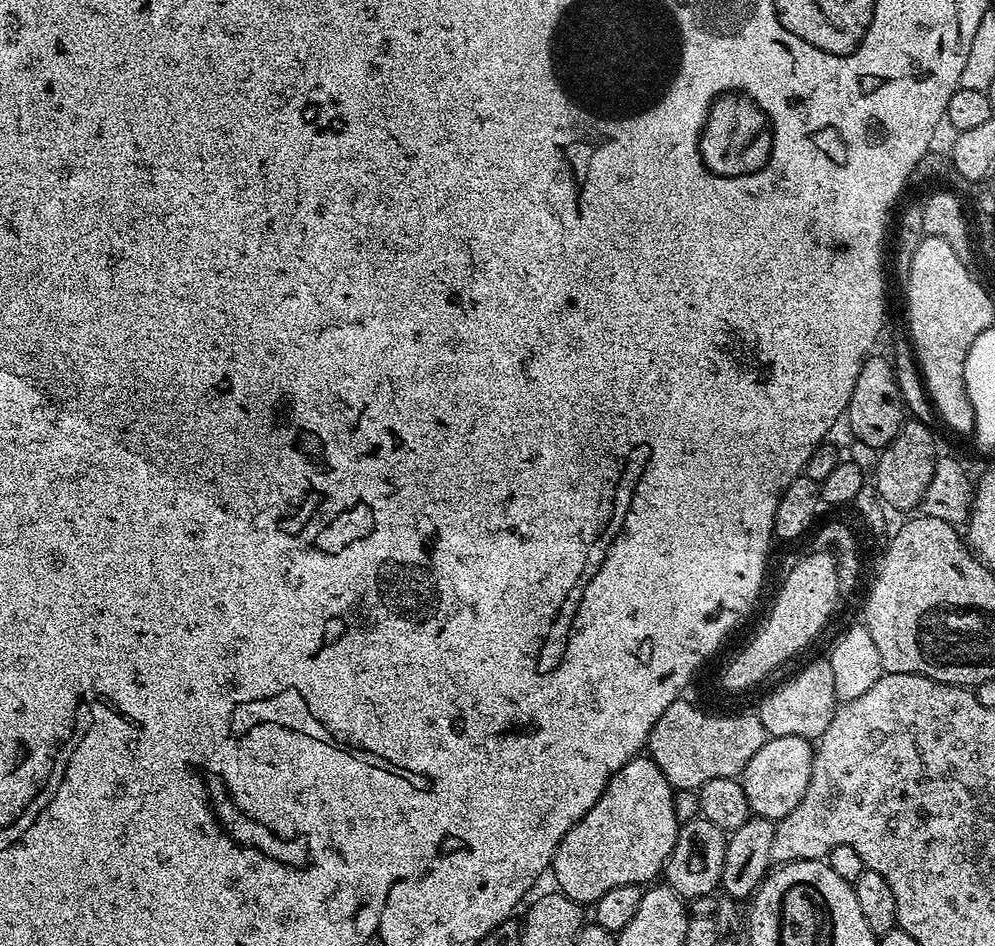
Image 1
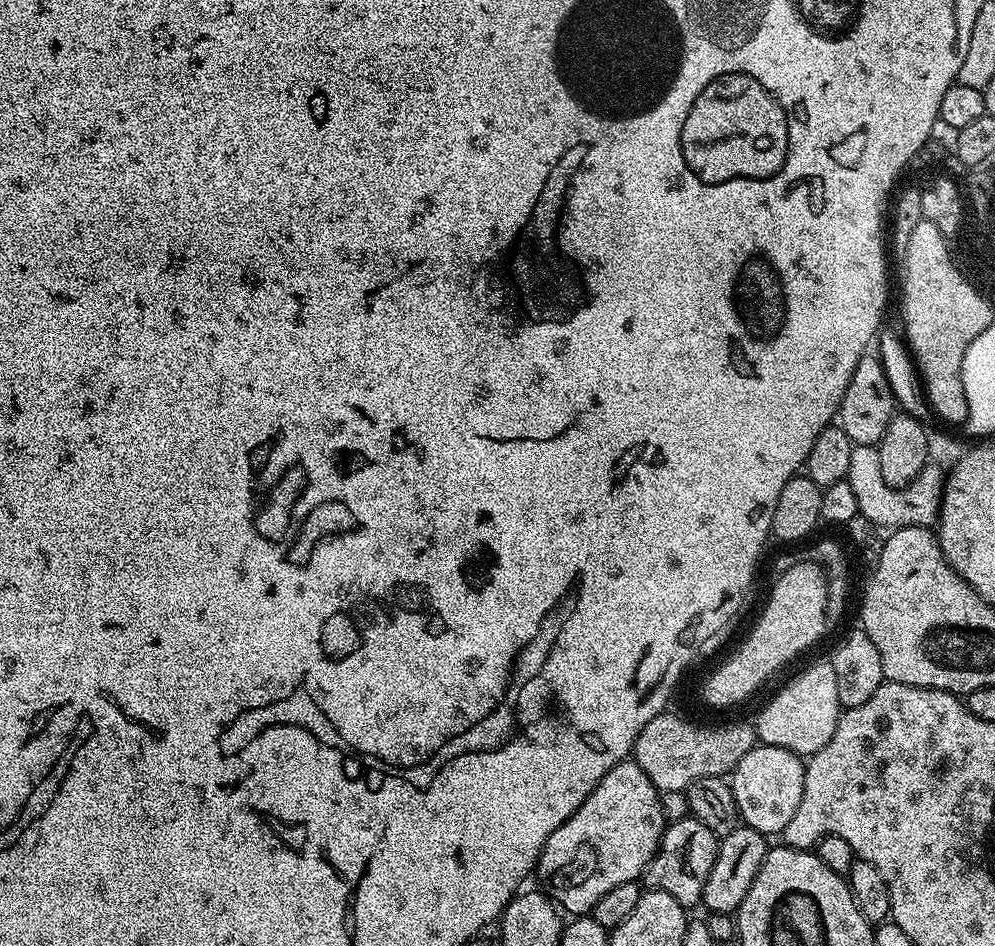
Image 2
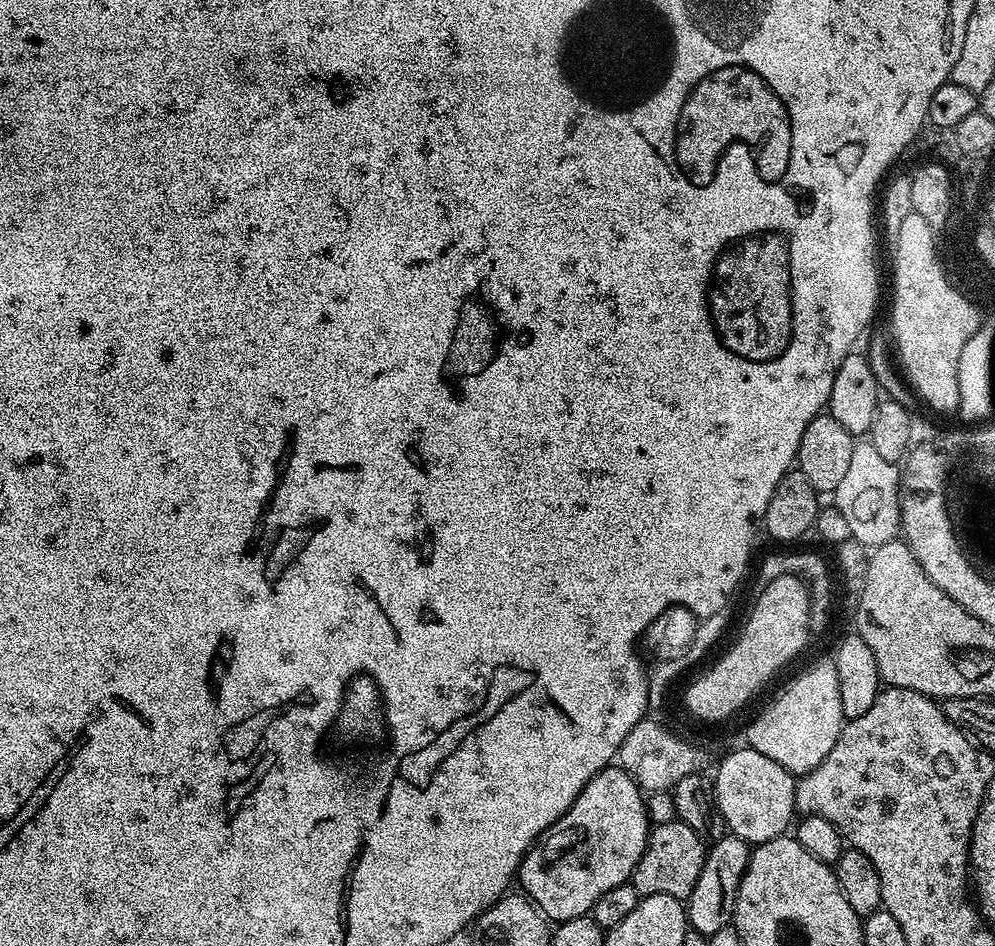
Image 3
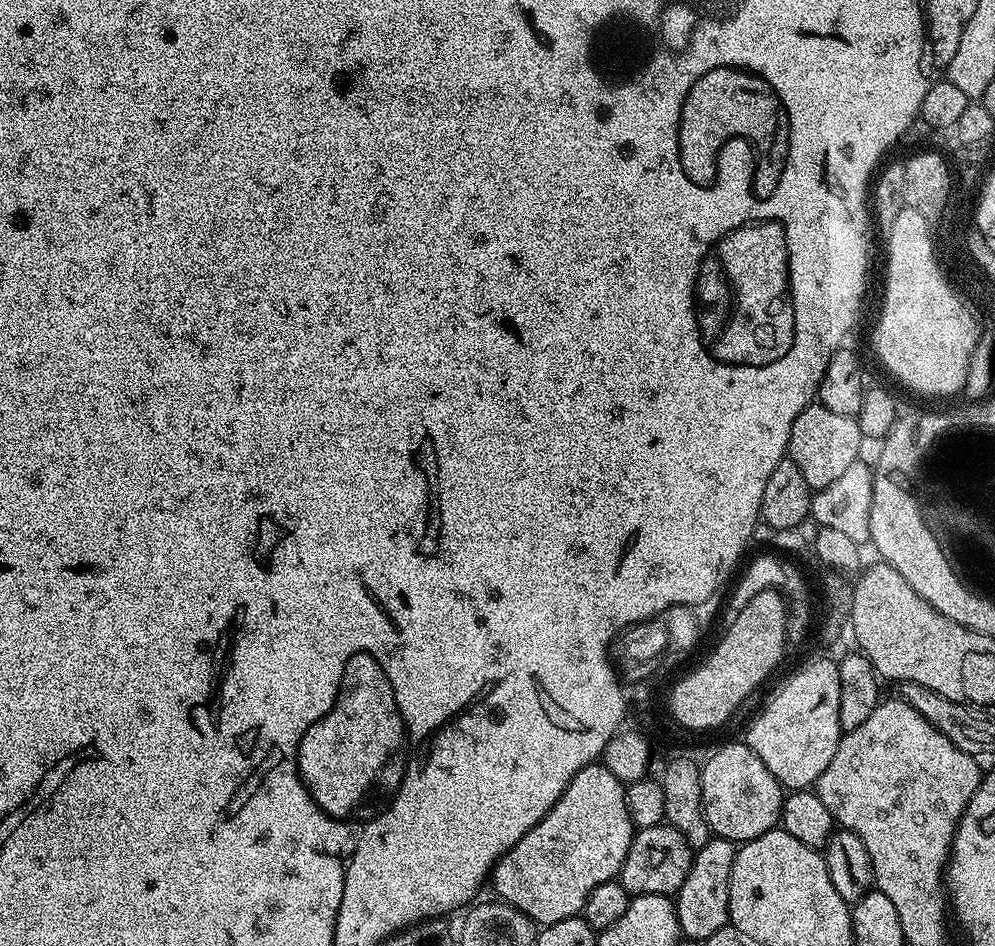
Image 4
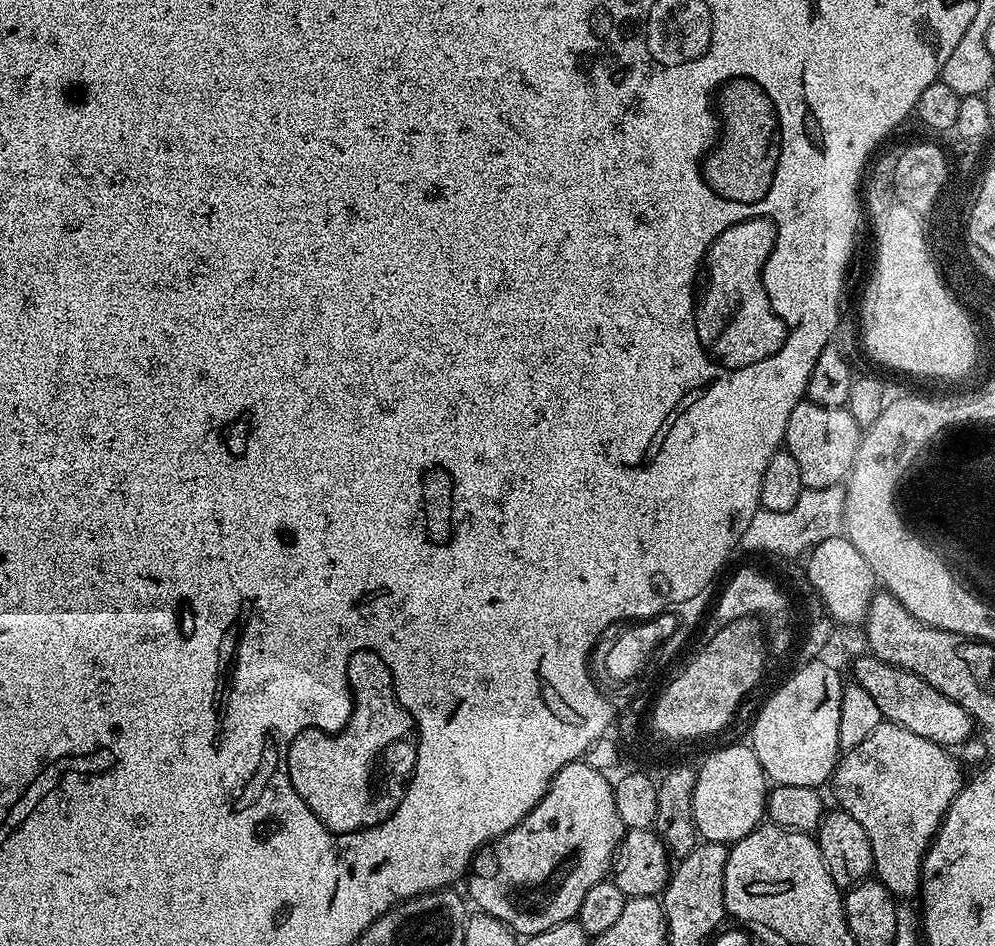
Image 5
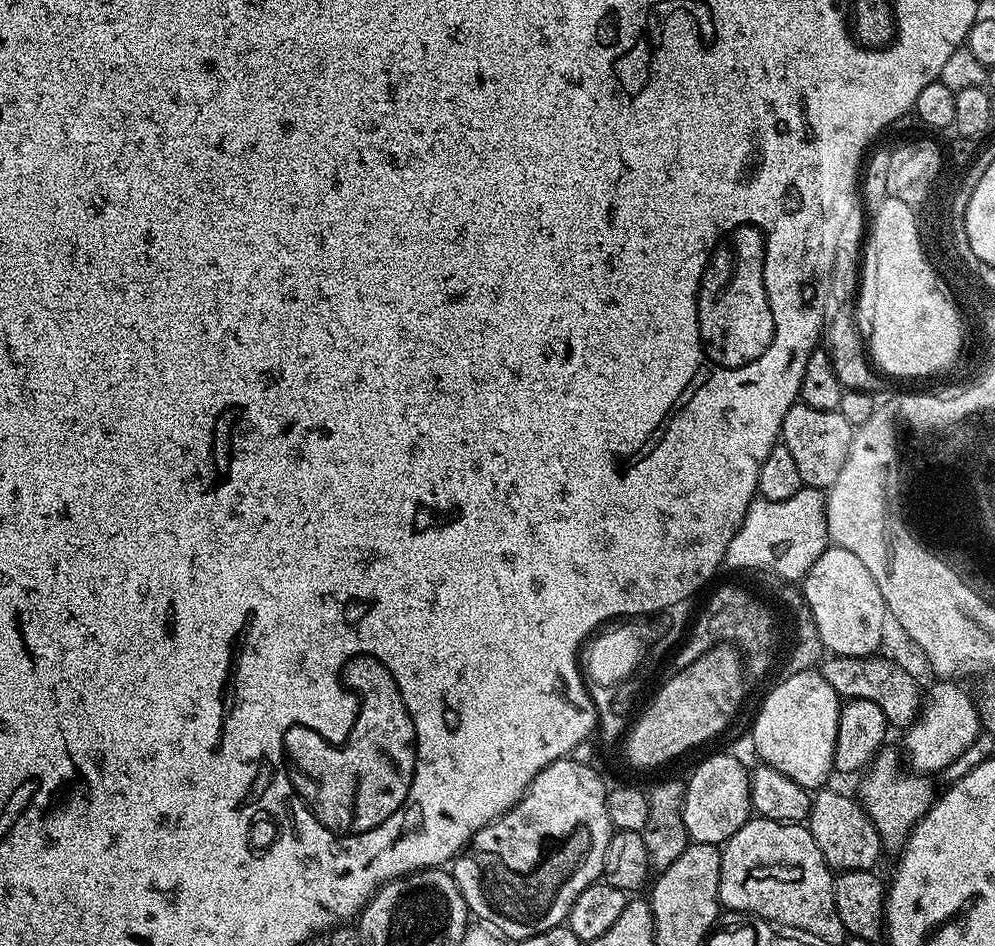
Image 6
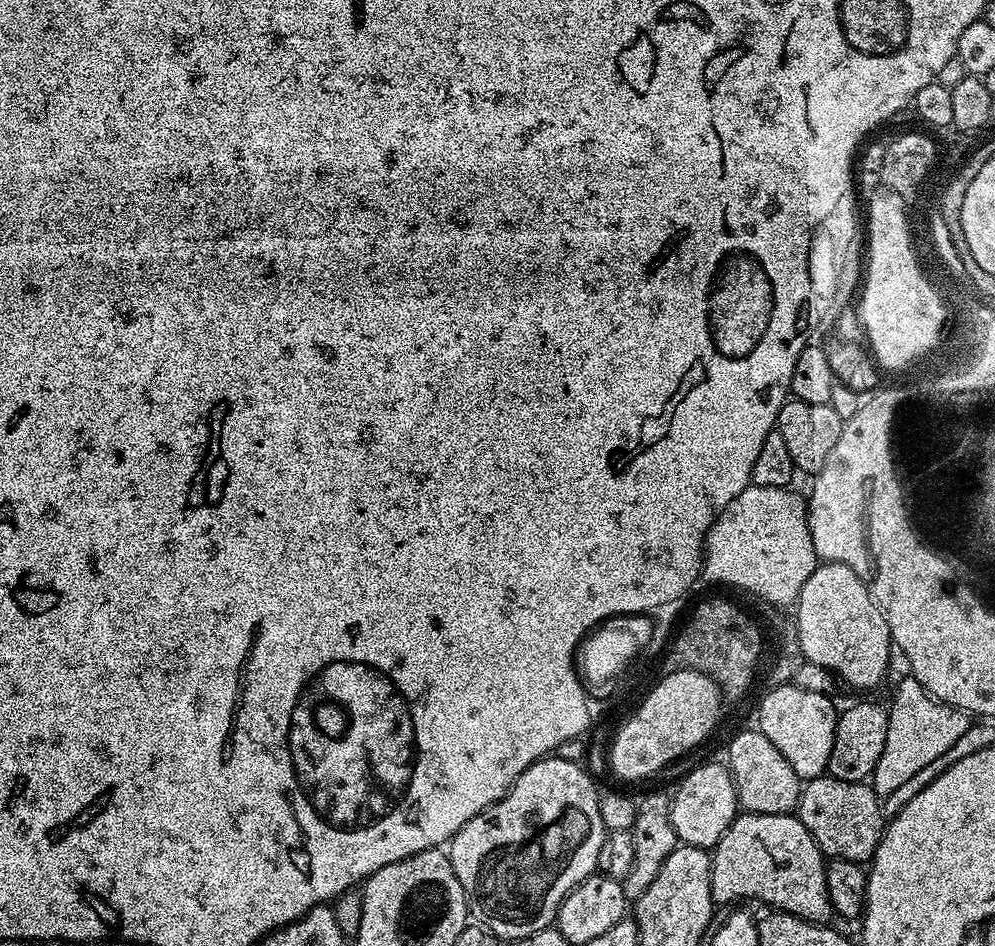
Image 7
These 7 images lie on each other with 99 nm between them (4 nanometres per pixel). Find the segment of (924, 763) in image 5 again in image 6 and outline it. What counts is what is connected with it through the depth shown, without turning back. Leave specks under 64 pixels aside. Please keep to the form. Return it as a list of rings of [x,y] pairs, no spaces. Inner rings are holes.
[[[891,746],[881,748],[873,758],[866,771],[859,777],[860,792],[858,799],[864,812],[874,822],[880,835],[881,845],[888,848],[893,854],[899,853],[908,841],[908,834],[923,816],[932,808],[932,801],[936,799],[937,789],[932,789],[932,784],[927,775],[906,770],[902,763],[902,756]]]

